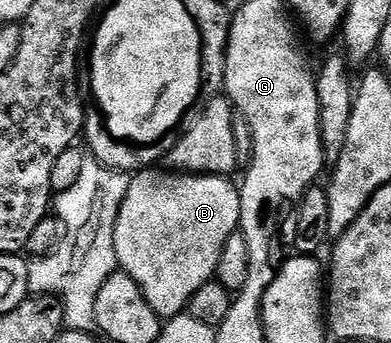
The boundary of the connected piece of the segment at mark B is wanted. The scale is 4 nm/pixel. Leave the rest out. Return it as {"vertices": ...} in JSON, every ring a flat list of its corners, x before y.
{"vertices":[[144,168,132,177,129,184,129,192,125,192,125,200,121,200,121,208,117,212,117,224,115,225,115,251,119,261,118,269,124,274,133,276,145,296,149,300,149,308,159,314,160,319,175,318,186,311,188,304,193,300,197,291,206,282,215,278,215,269,221,260,221,248,225,248,225,240,239,230,239,191,240,187,231,183,232,179,217,174,188,174,186,172,168,172,163,168]]}

